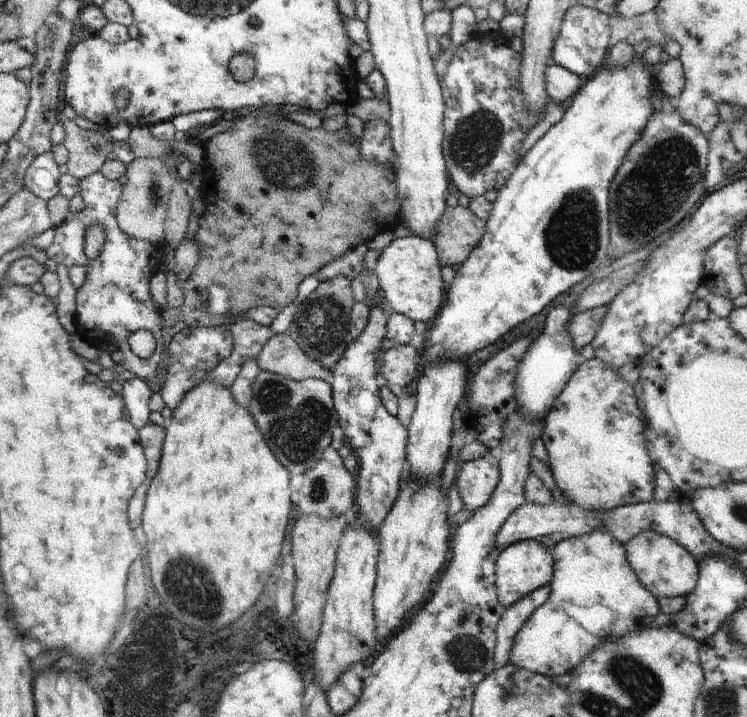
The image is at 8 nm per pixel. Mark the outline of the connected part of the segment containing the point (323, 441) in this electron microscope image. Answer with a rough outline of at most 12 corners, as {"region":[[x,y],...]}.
{"region":[[261,371],[247,410],[291,475],[337,434],[330,384]]}

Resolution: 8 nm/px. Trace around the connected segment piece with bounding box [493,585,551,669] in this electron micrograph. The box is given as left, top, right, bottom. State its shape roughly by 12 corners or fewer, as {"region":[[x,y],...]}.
{"region":[[550,586],[506,607],[496,628],[496,669],[509,665],[509,651],[526,620],[543,606]]}

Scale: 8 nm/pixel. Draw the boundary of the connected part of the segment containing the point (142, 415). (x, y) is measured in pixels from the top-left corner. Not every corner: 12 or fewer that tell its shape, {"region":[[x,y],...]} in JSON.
{"region":[[132,378],[122,384],[130,423],[137,429],[149,421],[149,384]]}

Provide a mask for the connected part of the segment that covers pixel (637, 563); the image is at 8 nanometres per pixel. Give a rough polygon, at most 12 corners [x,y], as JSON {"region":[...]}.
{"region":[[643,531],[623,545],[631,570],[657,600],[696,589],[696,558]]}

